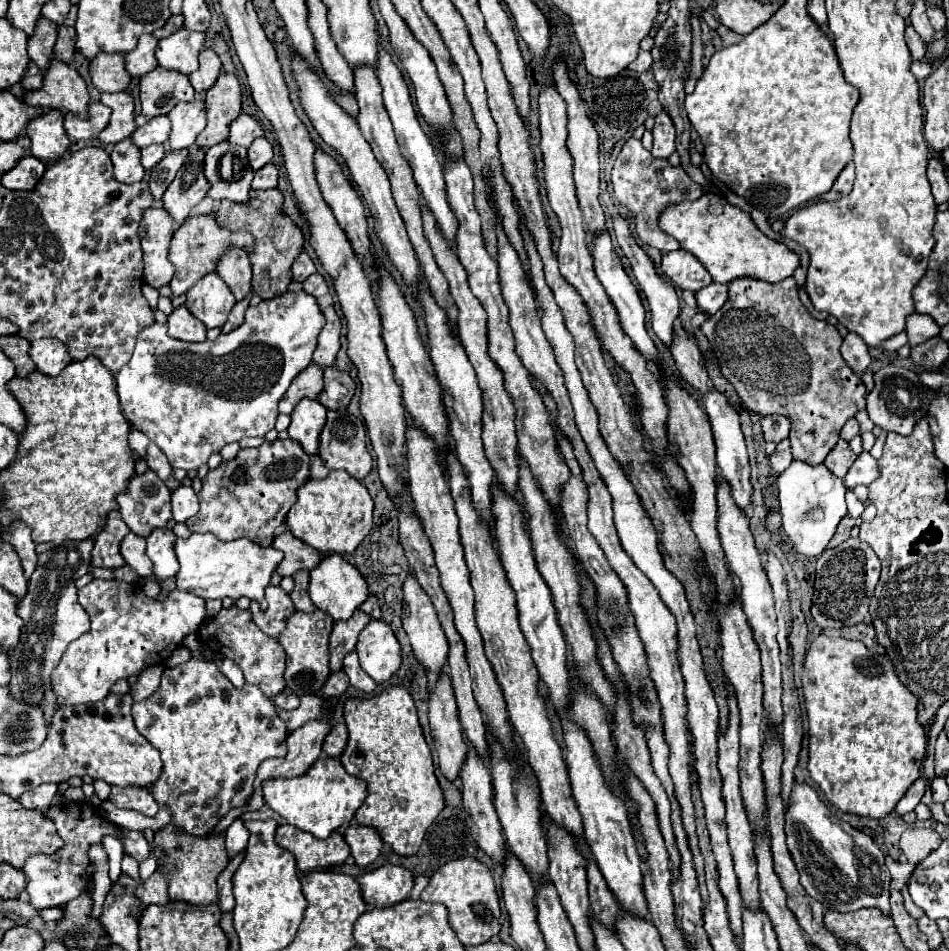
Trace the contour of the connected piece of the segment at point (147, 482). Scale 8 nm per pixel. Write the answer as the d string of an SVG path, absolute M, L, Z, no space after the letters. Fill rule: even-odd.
M153 471L135 475L117 503L123 521L139 537L147 537L155 527L167 527L171 519L171 493Z

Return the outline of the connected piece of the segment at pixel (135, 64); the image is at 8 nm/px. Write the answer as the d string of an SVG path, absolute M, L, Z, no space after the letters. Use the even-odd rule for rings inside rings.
M141 35L137 47L125 55L127 71L133 77L143 77L145 73L153 71L159 65L155 59L155 47L157 47L157 39L153 35Z

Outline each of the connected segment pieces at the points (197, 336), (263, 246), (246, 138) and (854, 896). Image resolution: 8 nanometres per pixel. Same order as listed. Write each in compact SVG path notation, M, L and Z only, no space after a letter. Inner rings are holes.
M185 305L177 307L173 315L169 315L167 329L169 329L167 331L169 337L179 341L191 341L191 343L205 341L205 333L207 333L207 327L195 315L191 315Z
M279 189L251 191L247 203L221 201L215 211L219 223L231 231L247 231L255 237L255 251L249 255L253 265L253 291L261 299L271 299L283 295L291 283L291 265L295 257L303 251L301 229L283 213L283 195Z
M241 113L233 123L231 123L231 135L229 135L229 143L231 145L241 145L241 147L249 147L253 143L253 139L263 137L263 129L261 125L249 117L247 113Z
M795 781L791 789L791 799L785 809L785 835L803 889L825 909L847 913L861 907L879 907L889 915L891 877L883 851L869 835L837 819L807 783Z

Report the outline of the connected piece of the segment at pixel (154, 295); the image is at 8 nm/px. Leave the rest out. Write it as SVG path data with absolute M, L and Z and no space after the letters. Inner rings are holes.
M143 283L141 291L143 296L147 299L151 309L155 311L157 309L158 299L160 296L158 290L147 285L147 283Z

